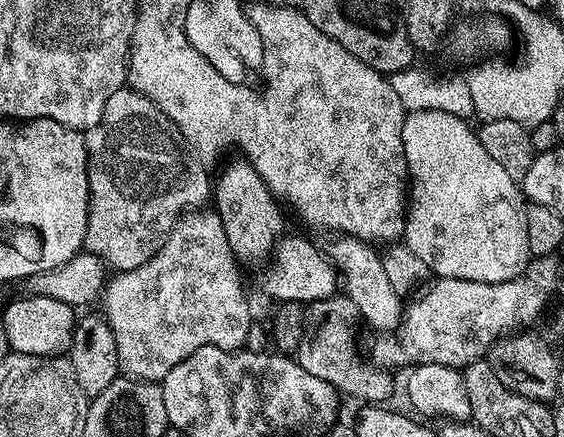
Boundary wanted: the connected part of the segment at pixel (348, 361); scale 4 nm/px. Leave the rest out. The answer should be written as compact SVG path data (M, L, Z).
M342 293L330 295L327 299L318 299L316 303L310 304L303 338L299 342L297 361L309 373L334 383L340 392L348 391L359 399L367 399L363 401L368 404L379 405L386 400L383 398L386 397L387 386L391 383L387 376L390 374L374 366L362 367L355 363L355 347L351 344L351 322L359 318L360 313L353 301L349 301L349 297Z

